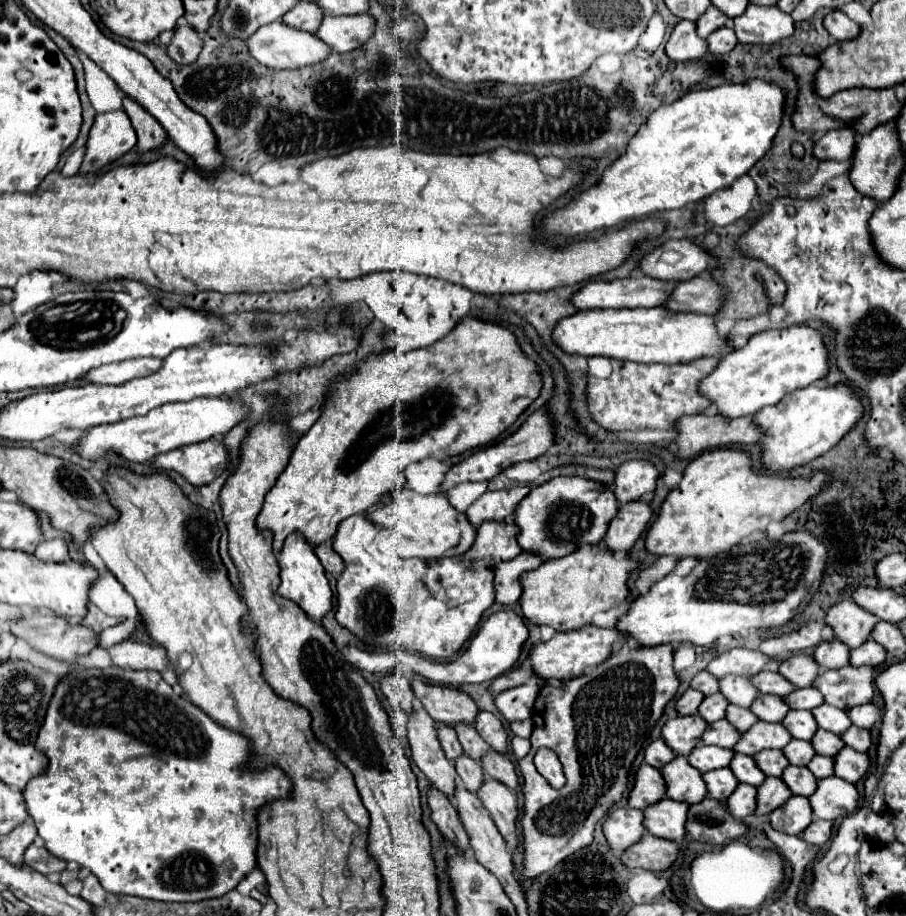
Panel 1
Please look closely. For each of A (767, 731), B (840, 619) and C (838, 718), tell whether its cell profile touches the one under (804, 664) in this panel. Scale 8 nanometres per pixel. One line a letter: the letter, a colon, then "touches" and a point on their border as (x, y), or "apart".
A: apart
B: apart
C: apart

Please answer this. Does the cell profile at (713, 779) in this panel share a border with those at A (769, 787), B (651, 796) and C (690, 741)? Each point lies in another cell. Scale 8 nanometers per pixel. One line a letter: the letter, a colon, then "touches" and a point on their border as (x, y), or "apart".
A: apart
B: apart
C: apart

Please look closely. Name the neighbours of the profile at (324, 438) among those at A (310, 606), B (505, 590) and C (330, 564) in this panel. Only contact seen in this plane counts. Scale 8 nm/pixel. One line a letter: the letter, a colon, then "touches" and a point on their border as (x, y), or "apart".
A: touches (292, 533)
B: apart
C: touches (323, 542)

